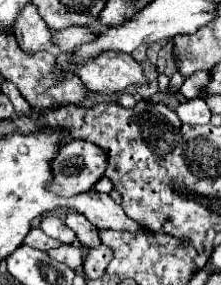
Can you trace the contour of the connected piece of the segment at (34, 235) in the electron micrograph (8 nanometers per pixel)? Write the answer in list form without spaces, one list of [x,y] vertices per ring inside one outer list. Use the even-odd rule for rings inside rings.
[[[32,229],[32,231],[26,235],[24,243],[30,245],[30,247],[36,247],[36,249],[42,249],[42,251],[50,251],[50,249],[54,249],[54,247],[60,245],[56,239],[50,241],[40,229]]]

